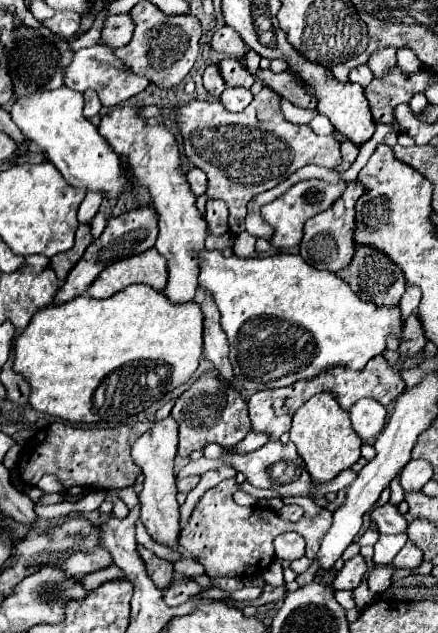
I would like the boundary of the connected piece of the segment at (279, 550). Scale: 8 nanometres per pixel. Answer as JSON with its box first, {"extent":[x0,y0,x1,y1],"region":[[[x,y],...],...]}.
{"extent":[274,532,305,559],"region":[[[296,532],[278,535],[274,540],[275,556],[280,559],[300,559],[305,556],[305,541]]]}

